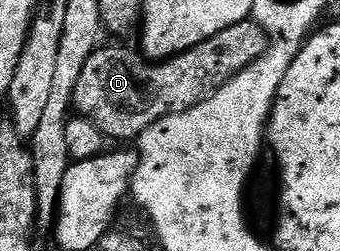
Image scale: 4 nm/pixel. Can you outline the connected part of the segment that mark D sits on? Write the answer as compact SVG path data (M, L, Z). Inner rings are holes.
M246 20L231 28L223 28L223 32L211 36L211 40L203 40L203 44L195 44L195 48L164 60L147 60L144 54L136 49L128 50L125 46L102 45L94 51L80 73L79 82L74 88L72 109L80 117L96 124L105 133L106 139L118 138L121 144L128 143L125 142L128 138L140 139L141 134L151 128L151 124L206 102L220 86L227 84L227 80L263 57L269 50L270 41L268 32L259 23Z

